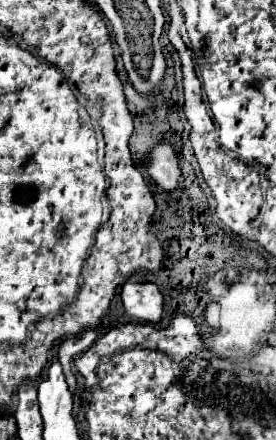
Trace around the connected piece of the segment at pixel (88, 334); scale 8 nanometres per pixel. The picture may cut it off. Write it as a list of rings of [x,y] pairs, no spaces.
[[[84,330],[84,332],[76,334],[76,336],[66,338],[58,348],[58,360],[60,360],[62,368],[64,368],[64,376],[66,376],[66,382],[68,382],[72,394],[76,392],[76,376],[72,372],[72,360],[76,358],[78,352],[84,352],[86,348],[90,348],[94,340],[96,340],[96,332],[94,330]]]

